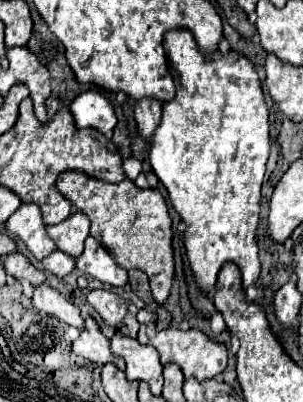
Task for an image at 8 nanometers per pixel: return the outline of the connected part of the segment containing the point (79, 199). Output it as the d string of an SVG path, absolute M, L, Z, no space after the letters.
M60 173L56 179L56 185L60 189L60 193L84 215L88 215L90 219L90 235L96 237L102 247L108 249L108 253L112 255L112 259L122 267L122 269L142 269L146 271L148 279L150 279L150 287L152 287L152 295L156 303L164 303L164 299L170 293L172 287L172 279L174 279L174 257L172 257L172 221L168 215L168 207L164 203L164 197L158 189L138 189L132 181L124 179L122 183L106 183L94 177L88 177L84 173Z

